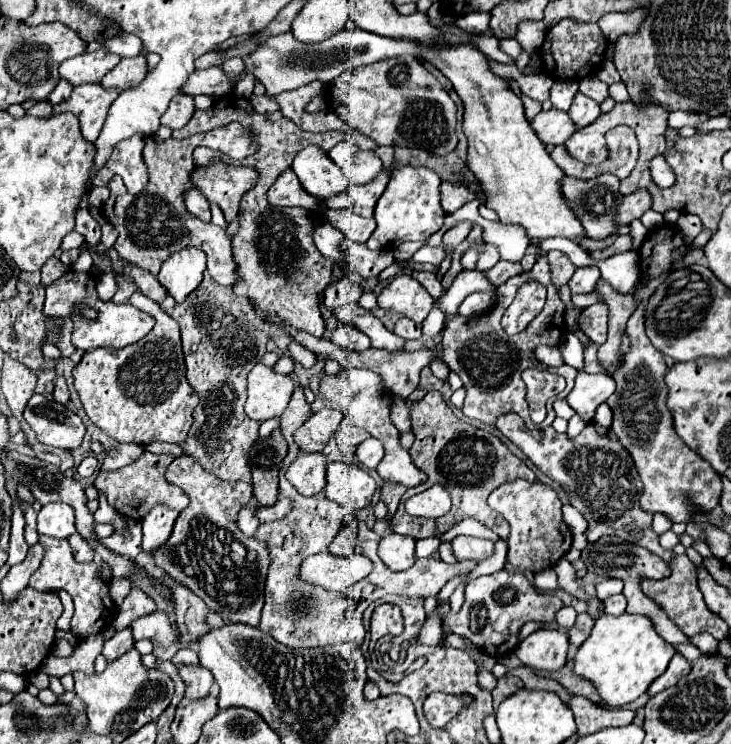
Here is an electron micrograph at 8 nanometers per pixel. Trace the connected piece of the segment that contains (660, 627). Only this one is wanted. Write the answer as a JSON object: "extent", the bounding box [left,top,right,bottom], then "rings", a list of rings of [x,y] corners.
{"extent":[580,537,688,643],"rings":[[[600,537],[594,543],[588,543],[582,551],[580,551],[580,559],[586,563],[590,573],[602,575],[602,577],[618,577],[624,581],[624,597],[628,599],[628,607],[626,613],[632,615],[644,615],[648,619],[652,619],[654,629],[660,637],[664,637],[666,643],[688,643],[688,637],[668,619],[668,615],[664,615],[664,611],[660,611],[660,607],[656,603],[652,603],[652,599],[648,599],[642,589],[640,583],[644,579],[664,579],[670,575],[670,567],[656,555],[652,555],[648,549],[638,547],[634,543],[628,543],[620,537]]]}

